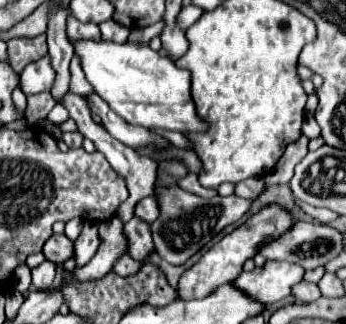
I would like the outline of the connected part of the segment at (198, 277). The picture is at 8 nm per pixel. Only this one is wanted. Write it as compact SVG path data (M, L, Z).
M268 204L264 206L260 212L256 212L254 216L250 216L242 226L238 226L232 234L224 236L218 244L214 244L198 264L194 264L190 270L186 270L180 278L180 284L178 284L178 292L180 292L180 298L184 300L192 300L192 298L204 298L208 296L212 290L216 290L218 286L222 284L230 284L234 282L240 272L242 272L242 266L248 258L254 258L260 250L262 244L266 242L272 242L276 238L280 238L282 234L286 234L292 226L294 226L294 216L280 204Z

